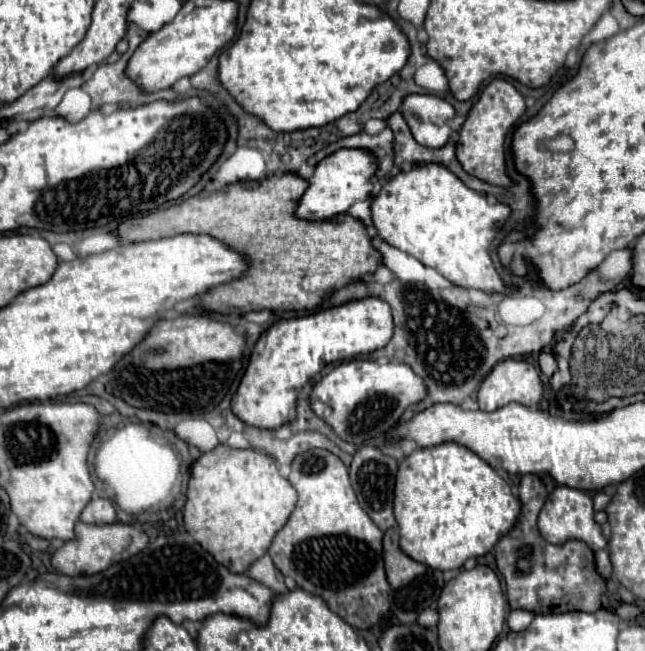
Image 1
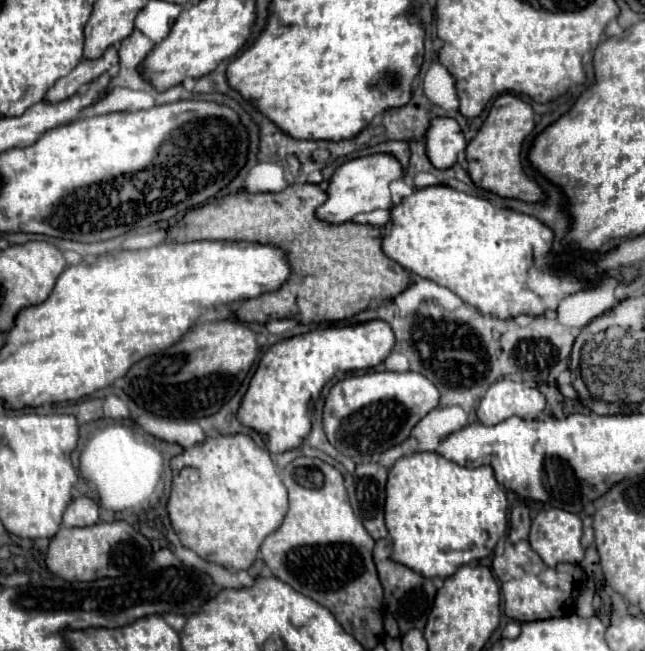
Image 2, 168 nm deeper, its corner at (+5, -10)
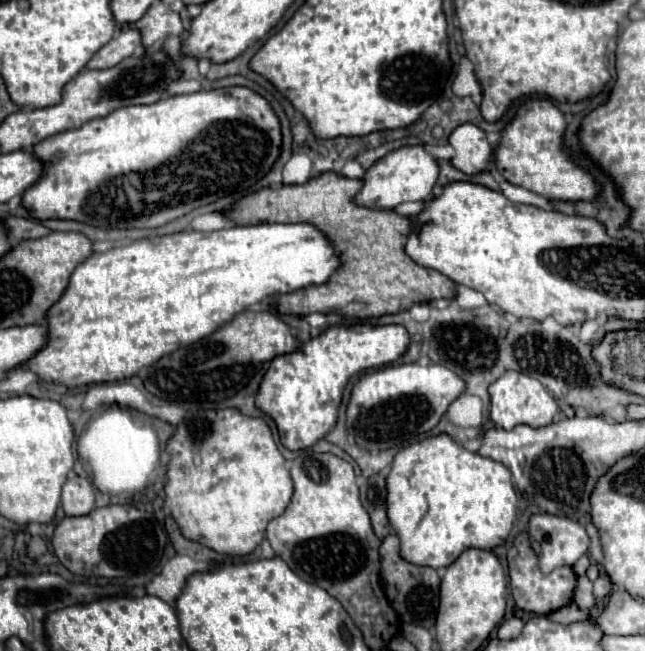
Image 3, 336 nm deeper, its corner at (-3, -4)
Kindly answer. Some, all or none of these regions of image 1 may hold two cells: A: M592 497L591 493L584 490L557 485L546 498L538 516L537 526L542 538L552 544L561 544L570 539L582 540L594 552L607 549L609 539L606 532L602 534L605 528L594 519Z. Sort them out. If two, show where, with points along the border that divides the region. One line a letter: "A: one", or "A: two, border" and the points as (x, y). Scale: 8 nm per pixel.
A: one

